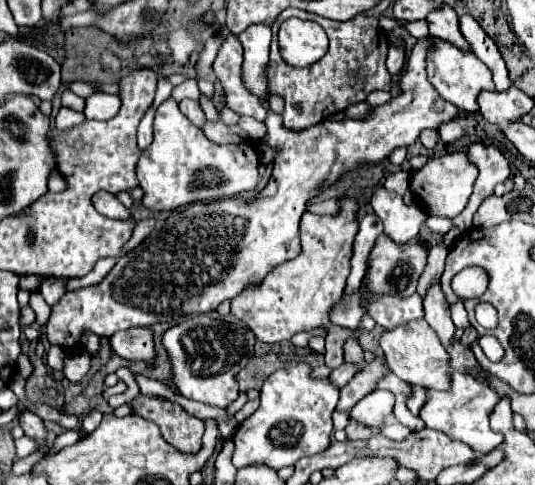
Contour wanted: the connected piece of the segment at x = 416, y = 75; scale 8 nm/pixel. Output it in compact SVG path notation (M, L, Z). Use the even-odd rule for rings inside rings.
M420 38L414 44L414 48L408 54L404 72L400 76L400 94L394 96L390 102L372 108L372 114L364 120L352 120L352 118L344 118L342 122L324 120L316 128L308 128L304 132L292 132L282 126L280 114L268 108L266 116L268 136L262 138L262 144L278 148L278 156L274 162L270 182L258 192L256 200L250 200L246 204L236 204L236 198L230 196L224 200L196 202L174 210L164 220L162 228L160 230L156 228L154 232L156 240L150 240L148 236L132 252L128 252L128 256L118 258L116 266L98 286L66 292L60 298L60 302L54 304L52 320L46 326L48 342L60 346L66 354L80 354L84 352L80 338L86 330L110 338L114 332L128 330L132 326L152 326L180 314L192 316L192 314L214 312L222 300L232 300L248 284L258 284L268 274L270 268L296 258L296 254L300 252L298 224L306 210L308 200L314 194L334 184L340 176L352 172L360 164L380 164L384 158L390 156L394 148L414 144L414 140L418 140L424 128L438 130L442 124L460 116L460 110L454 104L446 102L426 78L426 58L430 50L432 50L430 38Z

